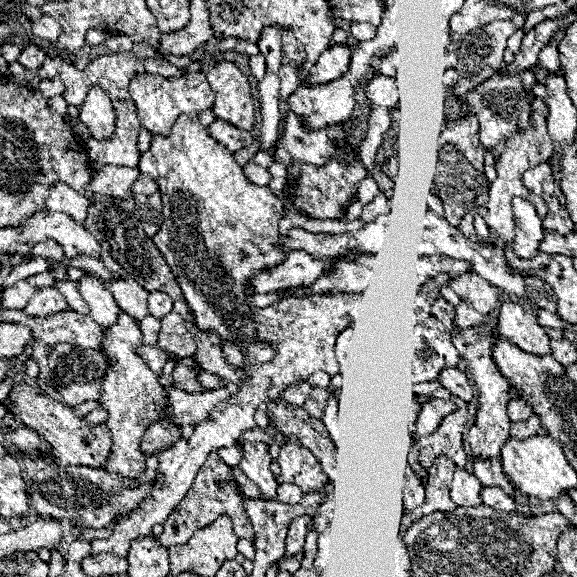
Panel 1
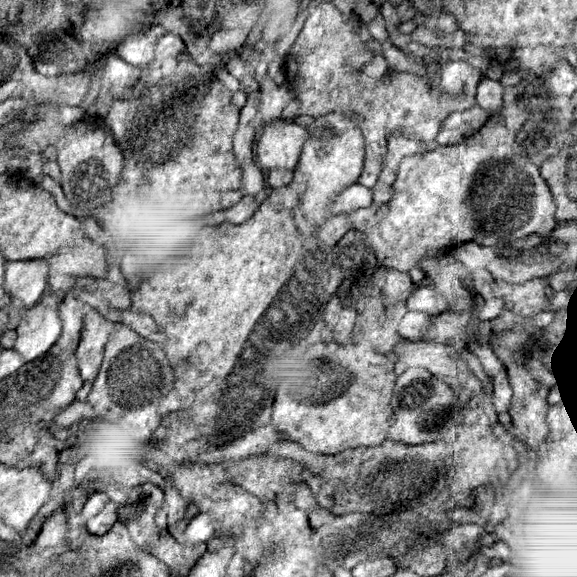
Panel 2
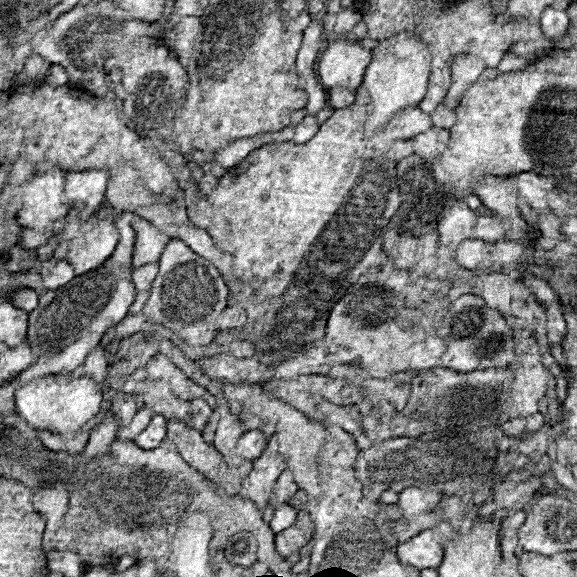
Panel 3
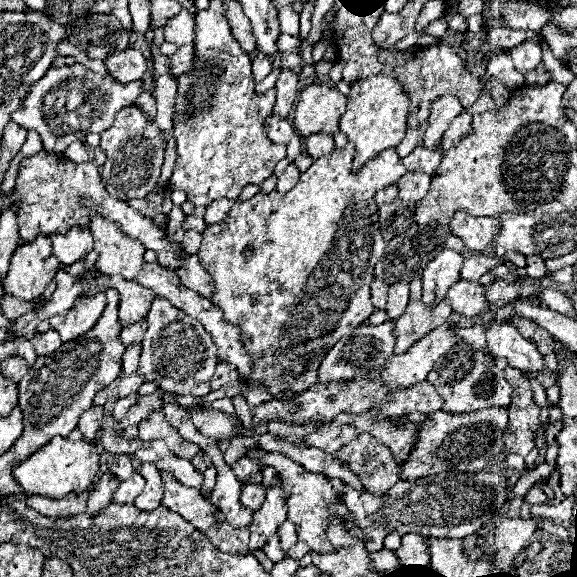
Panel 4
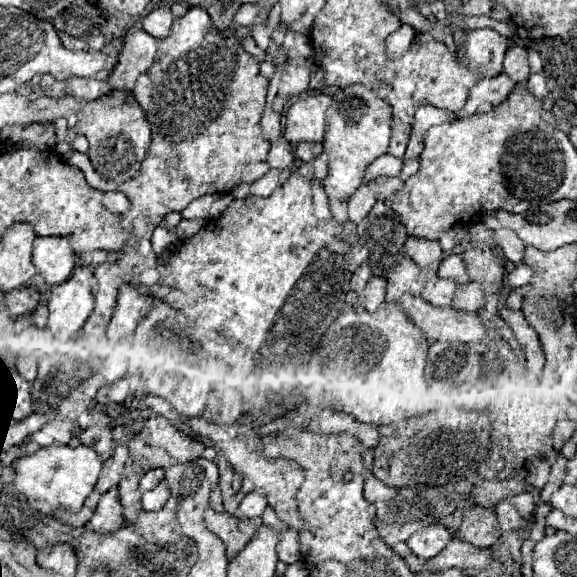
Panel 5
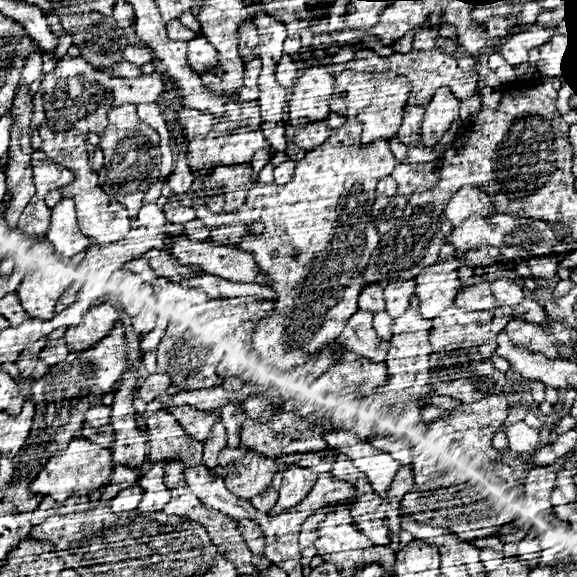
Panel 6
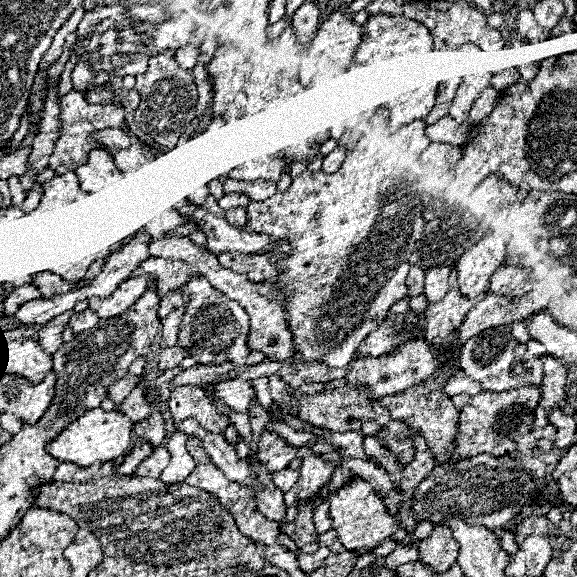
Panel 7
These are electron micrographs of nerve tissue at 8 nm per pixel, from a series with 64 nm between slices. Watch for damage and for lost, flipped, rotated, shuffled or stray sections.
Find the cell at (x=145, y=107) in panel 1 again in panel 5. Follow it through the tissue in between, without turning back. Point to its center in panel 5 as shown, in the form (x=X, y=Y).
(x=357, y=124)

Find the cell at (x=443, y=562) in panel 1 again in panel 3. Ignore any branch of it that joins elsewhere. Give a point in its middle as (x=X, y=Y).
(x=131, y=501)

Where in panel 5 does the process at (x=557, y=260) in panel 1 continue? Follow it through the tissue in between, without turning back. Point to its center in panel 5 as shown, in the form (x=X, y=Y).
(x=9, y=265)

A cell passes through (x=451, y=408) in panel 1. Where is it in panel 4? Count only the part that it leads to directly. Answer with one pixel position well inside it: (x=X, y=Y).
(x=213, y=423)

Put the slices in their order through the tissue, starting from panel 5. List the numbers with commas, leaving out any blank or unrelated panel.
5, 2, 3, 4, 7, 6, 1

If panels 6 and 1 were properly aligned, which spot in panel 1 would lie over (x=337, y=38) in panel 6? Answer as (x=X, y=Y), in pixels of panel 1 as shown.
(x=207, y=40)

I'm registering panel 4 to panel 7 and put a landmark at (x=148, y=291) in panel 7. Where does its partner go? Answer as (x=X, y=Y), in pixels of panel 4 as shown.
(x=110, y=313)

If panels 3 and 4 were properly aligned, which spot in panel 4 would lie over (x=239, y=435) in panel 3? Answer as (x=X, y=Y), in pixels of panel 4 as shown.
(x=236, y=491)

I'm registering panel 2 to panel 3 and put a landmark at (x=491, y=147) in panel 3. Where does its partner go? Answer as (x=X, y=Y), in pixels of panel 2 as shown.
(x=432, y=219)

